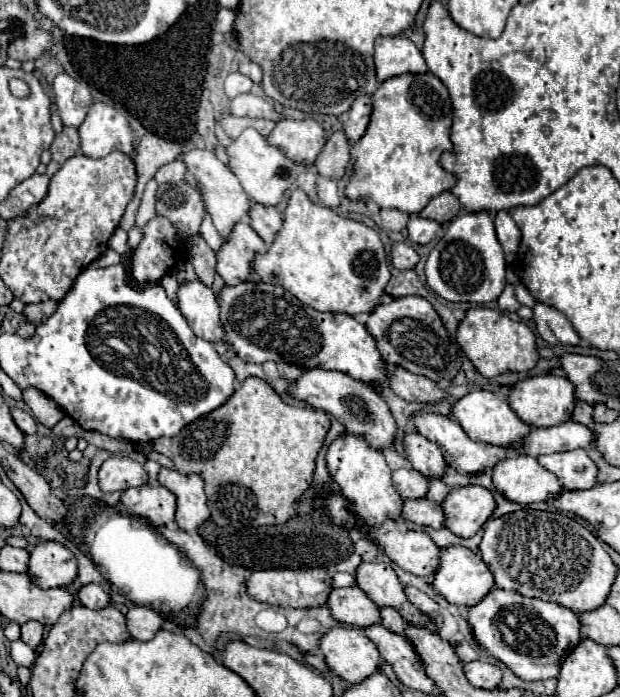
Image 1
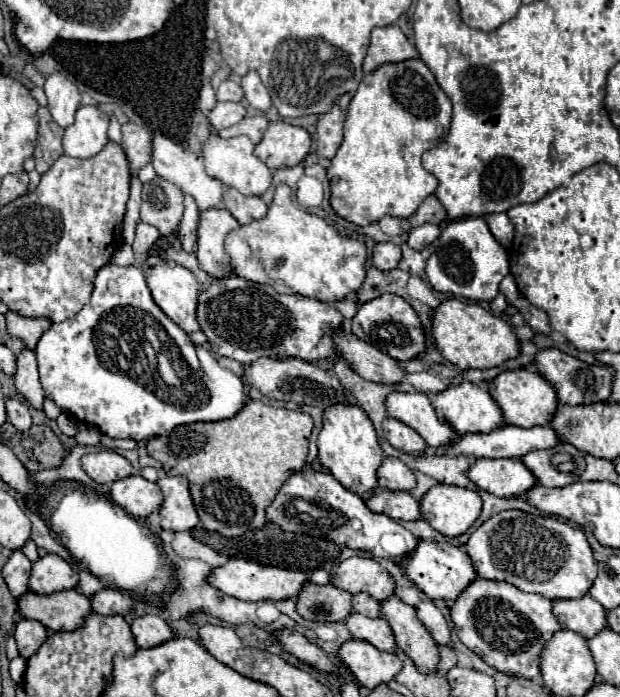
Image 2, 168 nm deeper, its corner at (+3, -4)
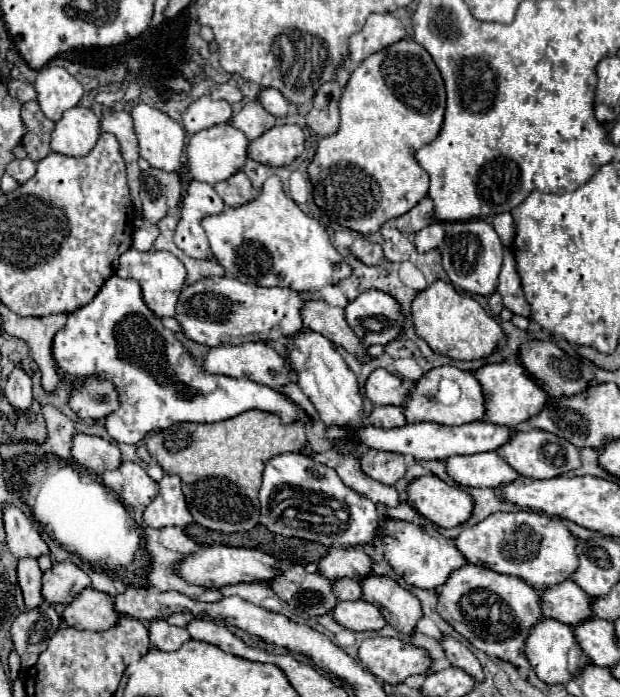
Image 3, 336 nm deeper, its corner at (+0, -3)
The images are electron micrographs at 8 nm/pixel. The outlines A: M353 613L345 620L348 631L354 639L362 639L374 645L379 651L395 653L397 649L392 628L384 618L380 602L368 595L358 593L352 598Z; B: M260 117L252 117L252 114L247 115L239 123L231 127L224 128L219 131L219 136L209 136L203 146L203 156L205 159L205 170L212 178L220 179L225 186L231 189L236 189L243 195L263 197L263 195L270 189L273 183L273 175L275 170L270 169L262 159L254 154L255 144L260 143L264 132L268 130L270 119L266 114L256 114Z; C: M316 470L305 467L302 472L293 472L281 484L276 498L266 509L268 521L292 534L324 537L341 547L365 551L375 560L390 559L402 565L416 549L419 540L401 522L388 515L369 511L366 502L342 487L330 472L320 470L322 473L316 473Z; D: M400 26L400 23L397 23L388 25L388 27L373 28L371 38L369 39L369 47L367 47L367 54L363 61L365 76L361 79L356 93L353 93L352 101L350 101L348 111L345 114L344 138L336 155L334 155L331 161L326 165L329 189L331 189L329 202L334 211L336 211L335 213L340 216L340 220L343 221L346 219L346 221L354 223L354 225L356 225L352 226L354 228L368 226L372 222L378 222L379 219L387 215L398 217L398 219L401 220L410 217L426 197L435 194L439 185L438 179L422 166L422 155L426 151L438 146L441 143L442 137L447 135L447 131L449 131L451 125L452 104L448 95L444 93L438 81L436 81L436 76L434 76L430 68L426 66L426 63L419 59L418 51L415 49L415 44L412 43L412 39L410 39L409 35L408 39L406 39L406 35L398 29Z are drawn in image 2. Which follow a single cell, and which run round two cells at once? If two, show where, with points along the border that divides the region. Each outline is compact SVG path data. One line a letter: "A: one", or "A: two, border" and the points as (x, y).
A: two, border (353, 612), (359, 612), (371, 618), (383, 618)
B: two, border (218, 136), (229, 138), (245, 134), (254, 144)
C: one
D: two, border (418, 58), (407, 58), (400, 62), (387, 62), (365, 74)

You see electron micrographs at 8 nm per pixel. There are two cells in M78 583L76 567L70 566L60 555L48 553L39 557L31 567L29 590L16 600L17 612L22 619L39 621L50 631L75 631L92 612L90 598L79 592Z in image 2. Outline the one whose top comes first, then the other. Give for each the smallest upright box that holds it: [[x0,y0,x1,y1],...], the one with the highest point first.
[[28,553,79,595],[16,589,92,632]]

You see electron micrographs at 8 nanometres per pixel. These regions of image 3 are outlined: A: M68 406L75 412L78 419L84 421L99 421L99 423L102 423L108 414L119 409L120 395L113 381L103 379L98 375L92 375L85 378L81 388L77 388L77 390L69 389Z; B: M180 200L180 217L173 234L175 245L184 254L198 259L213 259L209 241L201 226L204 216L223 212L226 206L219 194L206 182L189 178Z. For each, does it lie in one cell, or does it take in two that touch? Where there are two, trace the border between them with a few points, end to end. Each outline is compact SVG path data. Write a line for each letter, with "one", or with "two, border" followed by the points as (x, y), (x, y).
A: one
B: one

